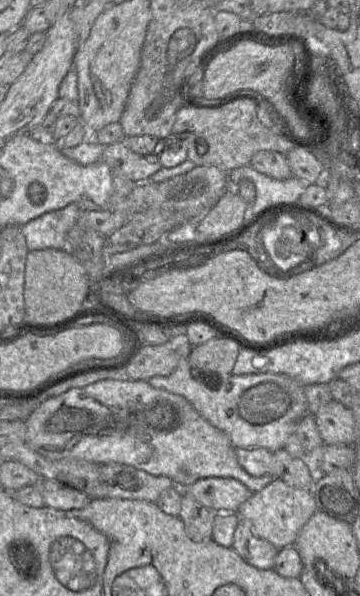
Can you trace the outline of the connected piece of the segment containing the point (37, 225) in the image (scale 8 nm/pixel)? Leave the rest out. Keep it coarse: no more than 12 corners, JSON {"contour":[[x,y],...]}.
{"contour":[[90,199],[21,226],[29,251],[72,253],[68,231],[82,211],[101,208]]}

